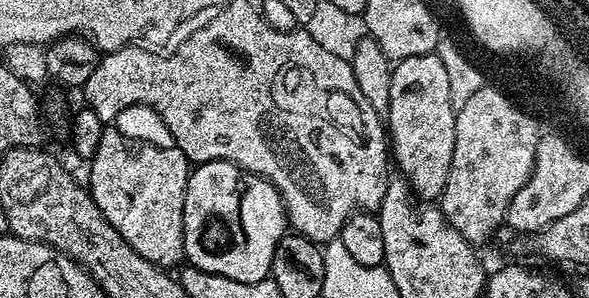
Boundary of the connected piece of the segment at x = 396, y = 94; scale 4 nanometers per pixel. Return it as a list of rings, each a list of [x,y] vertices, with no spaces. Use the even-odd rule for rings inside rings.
[[[437,53],[411,56],[393,66],[391,100],[387,115],[387,138],[391,143],[391,158],[399,169],[400,177],[408,182],[414,195],[421,200],[440,199],[451,172],[451,156],[455,156],[455,120],[457,110],[451,100],[451,80],[443,60]]]

